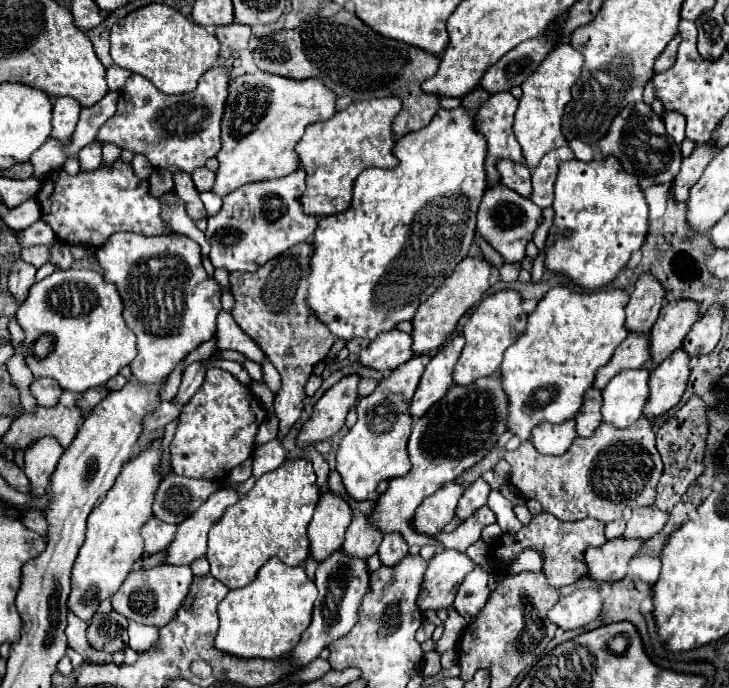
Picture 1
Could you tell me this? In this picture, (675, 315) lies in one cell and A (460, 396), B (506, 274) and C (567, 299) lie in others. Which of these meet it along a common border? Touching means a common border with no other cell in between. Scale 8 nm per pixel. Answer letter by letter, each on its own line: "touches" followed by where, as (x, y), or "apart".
A: apart
B: apart
C: apart

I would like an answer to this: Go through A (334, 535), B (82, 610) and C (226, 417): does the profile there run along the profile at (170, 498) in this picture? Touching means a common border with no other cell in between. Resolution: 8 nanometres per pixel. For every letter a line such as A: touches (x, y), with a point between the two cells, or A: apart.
A: apart
B: touches (153, 496)
C: touches (194, 477)

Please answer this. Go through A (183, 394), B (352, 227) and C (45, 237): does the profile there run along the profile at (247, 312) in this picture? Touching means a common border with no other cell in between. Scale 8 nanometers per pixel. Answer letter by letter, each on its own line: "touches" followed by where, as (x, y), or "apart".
A: apart
B: touches (308, 294)
C: apart

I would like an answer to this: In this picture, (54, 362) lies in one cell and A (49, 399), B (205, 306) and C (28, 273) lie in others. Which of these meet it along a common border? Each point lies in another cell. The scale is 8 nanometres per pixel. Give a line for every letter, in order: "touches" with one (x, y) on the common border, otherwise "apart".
A: touches (51, 378)
B: touches (122, 314)
C: touches (27, 293)

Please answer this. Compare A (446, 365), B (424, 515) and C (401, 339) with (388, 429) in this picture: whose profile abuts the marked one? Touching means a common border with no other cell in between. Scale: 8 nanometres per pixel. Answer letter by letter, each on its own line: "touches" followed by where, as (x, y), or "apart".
A: touches (415, 390)
B: apart
C: touches (401, 364)

